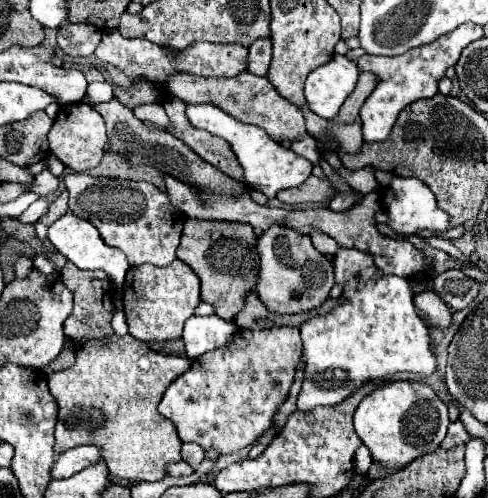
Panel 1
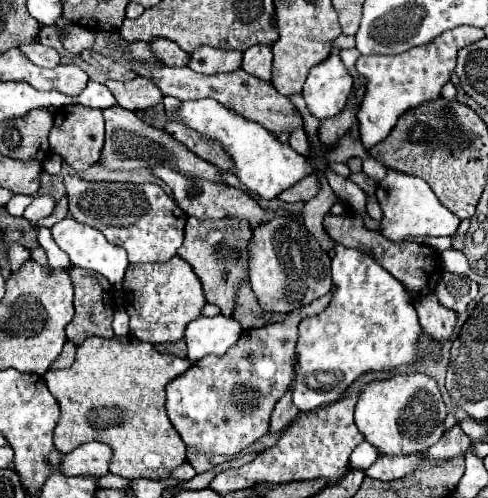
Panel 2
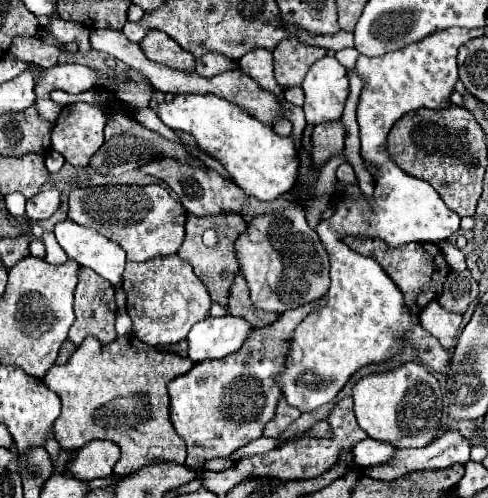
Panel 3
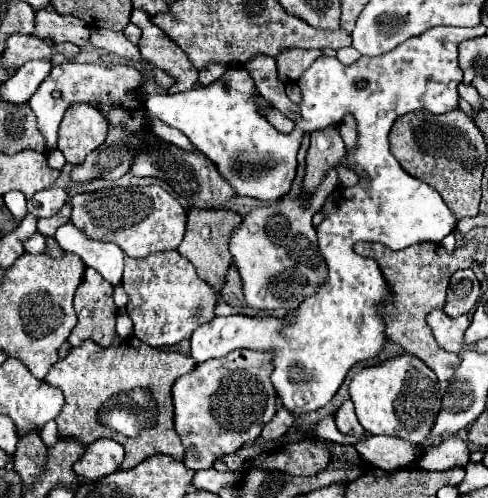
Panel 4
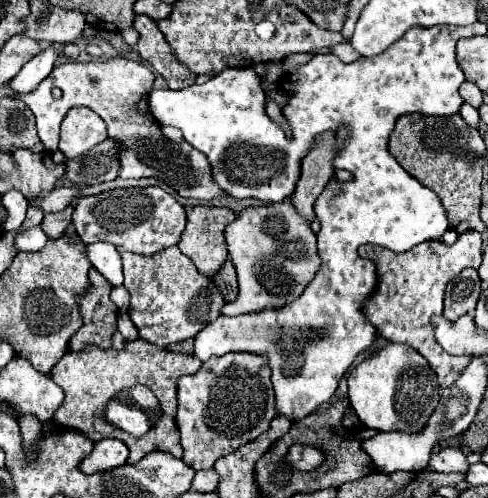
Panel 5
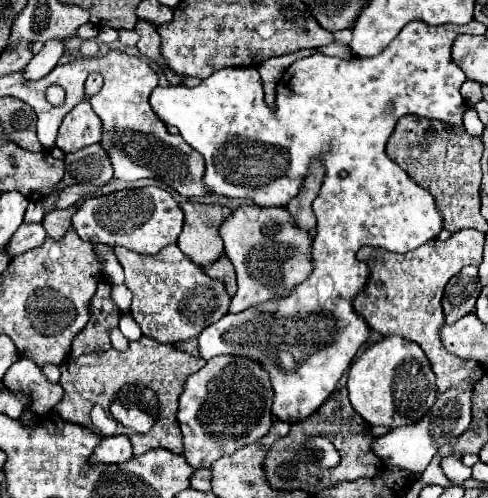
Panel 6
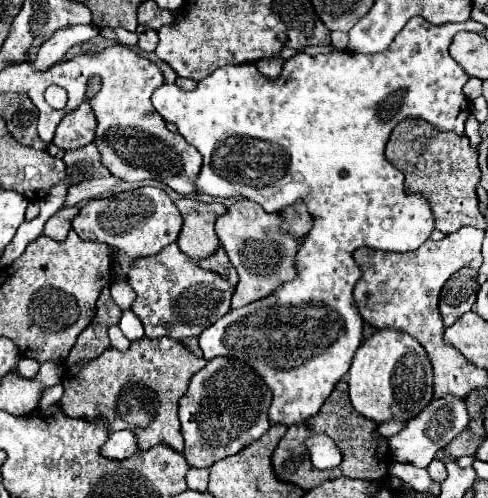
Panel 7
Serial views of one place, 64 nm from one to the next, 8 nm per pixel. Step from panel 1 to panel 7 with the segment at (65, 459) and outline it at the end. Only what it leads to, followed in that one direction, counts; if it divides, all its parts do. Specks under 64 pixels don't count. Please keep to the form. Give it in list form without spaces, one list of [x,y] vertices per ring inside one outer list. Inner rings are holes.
[[[130,430],[110,432],[108,440],[100,448],[100,454],[110,460],[126,460],[136,452],[136,440]]]

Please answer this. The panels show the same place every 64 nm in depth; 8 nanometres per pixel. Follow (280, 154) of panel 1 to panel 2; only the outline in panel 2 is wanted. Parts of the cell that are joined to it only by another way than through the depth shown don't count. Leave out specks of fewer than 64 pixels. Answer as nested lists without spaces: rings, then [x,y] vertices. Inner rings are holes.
[[[212,98],[182,102],[178,116],[180,120],[184,120],[184,124],[198,130],[200,134],[222,142],[224,150],[232,156],[236,164],[238,180],[248,190],[260,194],[260,198],[276,198],[280,192],[292,188],[295,183],[313,172],[311,165],[305,163],[305,157],[294,152],[290,144],[282,144],[274,134],[266,132],[266,128],[262,128],[260,124],[238,116],[236,112],[220,106]]]

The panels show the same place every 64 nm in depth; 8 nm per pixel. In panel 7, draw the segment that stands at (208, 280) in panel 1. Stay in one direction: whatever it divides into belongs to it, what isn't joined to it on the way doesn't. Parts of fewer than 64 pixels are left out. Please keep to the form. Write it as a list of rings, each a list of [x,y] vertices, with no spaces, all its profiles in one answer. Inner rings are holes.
[[[180,198],[176,202],[184,218],[182,232],[176,240],[180,250],[194,262],[212,256],[220,248],[220,240],[214,232],[216,220],[226,212],[224,204],[204,204],[192,198]]]

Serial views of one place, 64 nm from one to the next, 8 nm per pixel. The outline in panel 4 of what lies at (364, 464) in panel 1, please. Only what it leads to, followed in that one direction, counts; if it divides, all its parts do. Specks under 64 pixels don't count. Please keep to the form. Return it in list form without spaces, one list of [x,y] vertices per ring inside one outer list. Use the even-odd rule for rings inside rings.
[[[366,436],[354,448],[364,462],[386,472],[412,464],[418,452],[418,446],[404,444],[404,440],[396,440],[394,436]]]

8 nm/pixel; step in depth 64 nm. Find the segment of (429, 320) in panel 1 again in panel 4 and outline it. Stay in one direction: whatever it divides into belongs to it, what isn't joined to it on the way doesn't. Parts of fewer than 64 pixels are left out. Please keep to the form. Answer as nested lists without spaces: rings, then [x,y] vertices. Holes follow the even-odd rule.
[[[432,310],[426,316],[426,322],[428,322],[436,342],[444,350],[454,352],[454,354],[458,354],[462,350],[462,346],[464,346],[464,332],[466,332],[466,328],[470,324],[470,320],[466,316],[450,318],[442,310]]]

